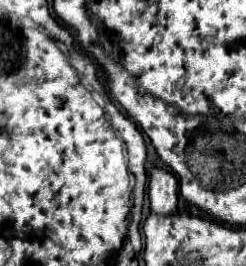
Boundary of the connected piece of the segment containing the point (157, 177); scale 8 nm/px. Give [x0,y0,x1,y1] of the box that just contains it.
[149,169,177,213]

